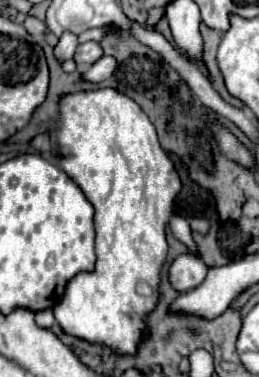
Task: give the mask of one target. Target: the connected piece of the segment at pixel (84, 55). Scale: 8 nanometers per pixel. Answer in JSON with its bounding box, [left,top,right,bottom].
[73,41,103,67]

